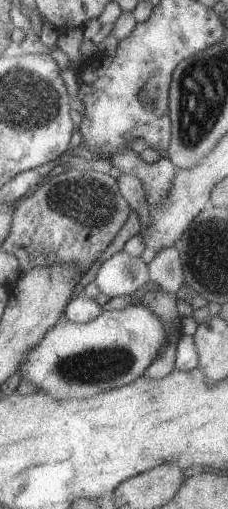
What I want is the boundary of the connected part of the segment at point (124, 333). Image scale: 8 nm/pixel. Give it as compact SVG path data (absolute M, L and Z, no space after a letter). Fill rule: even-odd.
M133 302L120 311L103 311L96 319L86 323L71 322L64 314L58 323L42 336L37 346L29 349L18 369L22 380L29 381L37 391L49 393L49 396L60 401L69 398L83 400L135 382L143 376L160 350L167 347L165 344L171 344L171 341L166 340L166 330L160 318L140 302Z

